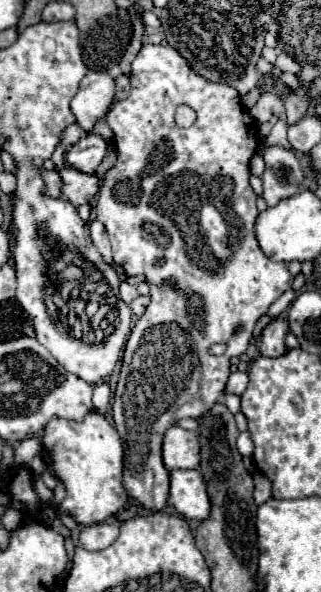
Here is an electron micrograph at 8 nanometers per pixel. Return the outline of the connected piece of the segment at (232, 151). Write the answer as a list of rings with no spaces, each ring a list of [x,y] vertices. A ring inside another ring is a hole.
[[[142,45],[142,49],[138,51],[136,59],[132,61],[132,73],[130,73],[130,95],[126,99],[114,101],[110,111],[106,113],[104,121],[108,123],[108,127],[114,133],[114,149],[116,149],[116,163],[114,167],[110,167],[106,171],[106,175],[100,179],[100,189],[98,189],[98,201],[96,201],[96,219],[106,227],[106,233],[110,237],[110,245],[112,245],[112,253],[114,253],[114,265],[122,267],[126,275],[138,275],[144,273],[146,275],[146,283],[150,285],[150,303],[144,311],[144,315],[136,321],[130,339],[126,341],[124,347],[124,359],[122,359],[122,369],[120,369],[120,379],[116,385],[116,393],[114,393],[114,405],[112,405],[112,415],[114,415],[114,427],[122,437],[124,443],[124,473],[122,473],[122,485],[128,491],[130,497],[134,497],[144,509],[150,511],[164,511],[168,505],[168,489],[170,489],[170,475],[168,469],[162,465],[162,433],[166,433],[166,429],[170,429],[176,421],[186,419],[186,417],[194,417],[198,419],[202,413],[206,413],[206,409],[210,409],[210,405],[214,405],[216,401],[220,401],[228,375],[230,375],[230,357],[232,355],[242,355],[248,349],[248,339],[254,331],[256,321],[268,311],[268,307],[286,291],[292,287],[292,275],[286,267],[286,263],[276,263],[270,261],[262,249],[258,249],[258,241],[254,237],[254,217],[258,217],[258,209],[256,209],[256,193],[250,187],[250,159],[258,149],[258,125],[256,121],[242,109],[240,97],[238,93],[234,93],[234,89],[230,89],[230,85],[222,85],[222,83],[210,83],[202,77],[198,77],[190,65],[186,65],[186,59],[172,47],[164,47],[164,45]],[[178,105],[190,105],[196,111],[196,123],[190,127],[178,127],[174,121],[174,113]],[[164,257],[166,263],[162,267],[156,267],[156,259]],[[224,287],[224,295],[214,295],[216,289]],[[242,325],[242,335],[234,335],[236,329]],[[214,343],[224,343],[226,351],[222,357],[214,357],[208,353],[208,347]]]

